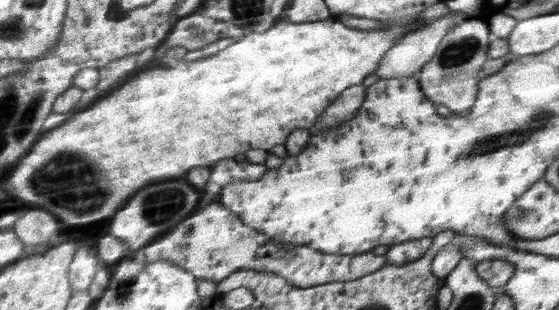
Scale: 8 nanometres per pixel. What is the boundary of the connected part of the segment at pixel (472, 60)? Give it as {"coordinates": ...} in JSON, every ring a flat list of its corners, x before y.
{"coordinates":[[483,16,468,17,459,25,448,29,433,58,417,73,418,81,426,97,436,104,442,103,451,110,453,116,469,113,475,100,478,99,477,71,481,71,481,65,485,63,489,55,487,47,490,47,490,39,487,39,487,35,490,35,489,29,483,23]]}

